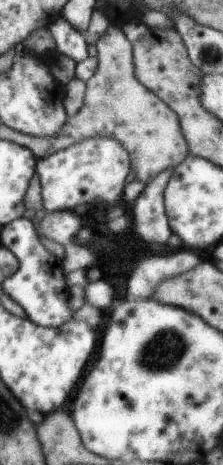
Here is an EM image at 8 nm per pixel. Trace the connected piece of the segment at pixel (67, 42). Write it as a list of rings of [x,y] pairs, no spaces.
[[[61,16],[48,25],[47,29],[53,37],[56,53],[64,54],[78,63],[87,58],[87,50],[81,33],[75,30]]]

